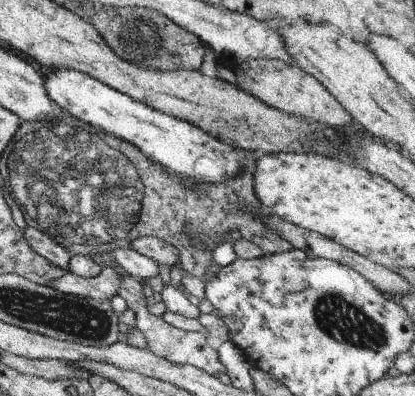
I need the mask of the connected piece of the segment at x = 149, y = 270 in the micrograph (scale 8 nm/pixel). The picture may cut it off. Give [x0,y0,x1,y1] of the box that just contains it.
[110,246,159,281]

